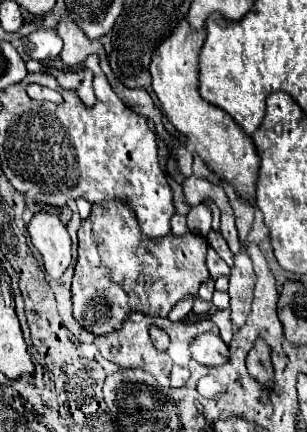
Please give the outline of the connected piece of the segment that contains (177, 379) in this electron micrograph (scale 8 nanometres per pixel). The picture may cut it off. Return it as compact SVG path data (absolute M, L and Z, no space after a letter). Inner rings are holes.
M173 366L173 370L171 370L171 386L173 388L183 386L187 380L189 380L189 370L181 368L181 366Z

